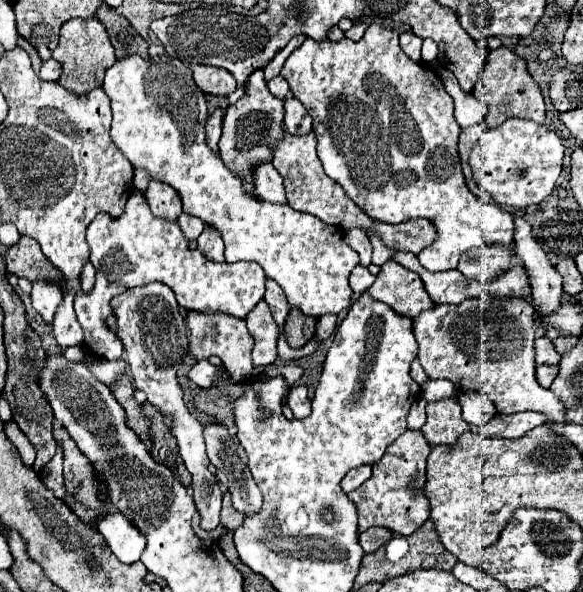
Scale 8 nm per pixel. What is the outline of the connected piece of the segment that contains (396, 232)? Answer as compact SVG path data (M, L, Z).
M410 219L406 223L398 223L398 225L388 225L388 223L378 223L378 221L374 221L374 223L378 227L378 233L382 235L382 241L396 251L420 253L422 249L432 245L434 239L438 237L434 225L430 231L428 219Z

